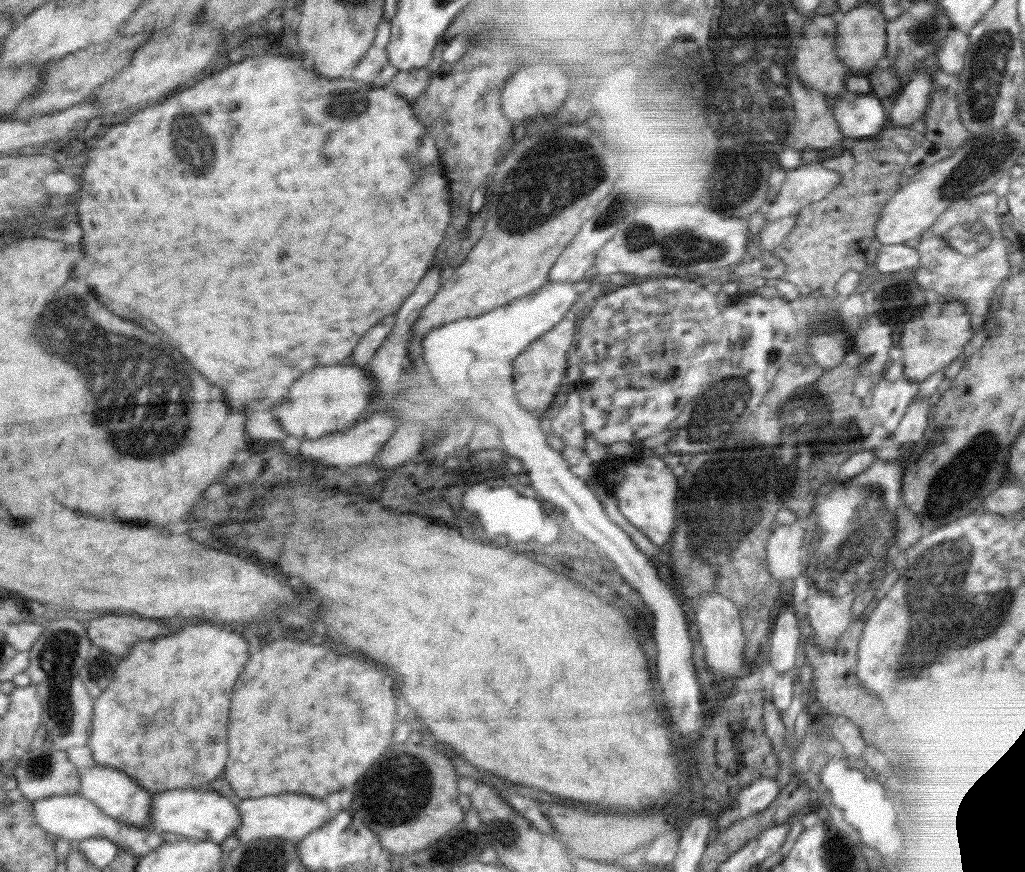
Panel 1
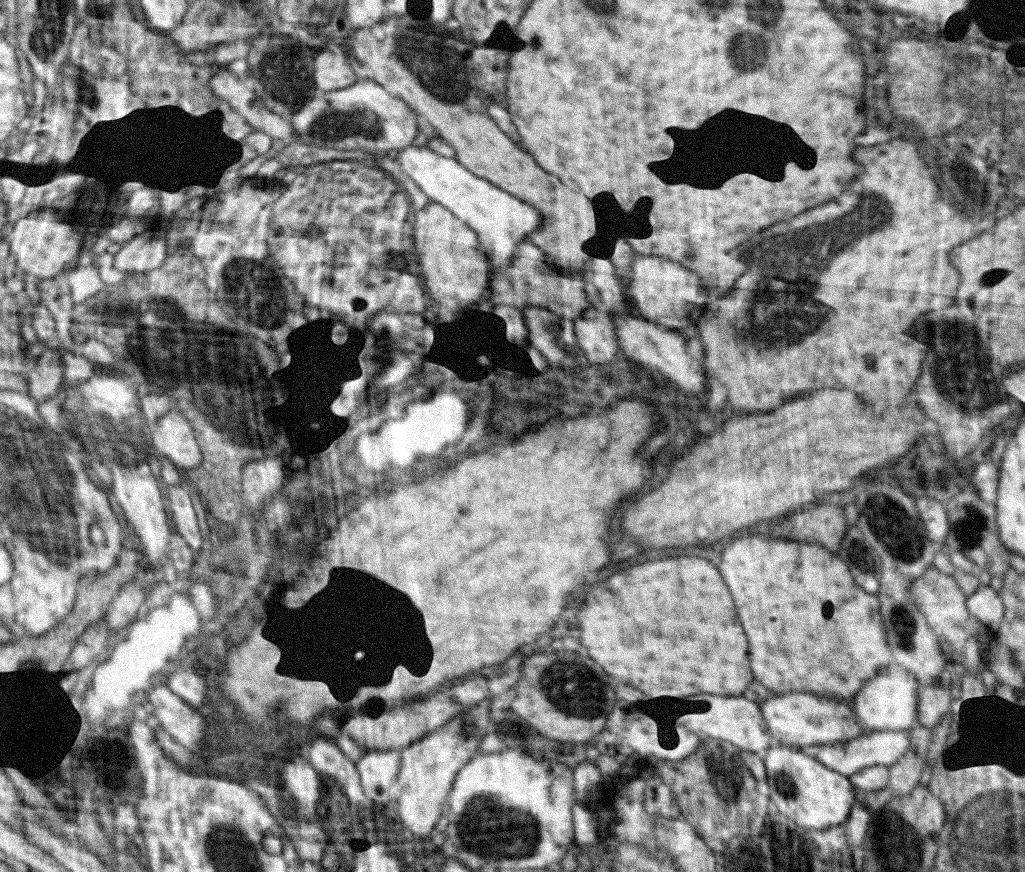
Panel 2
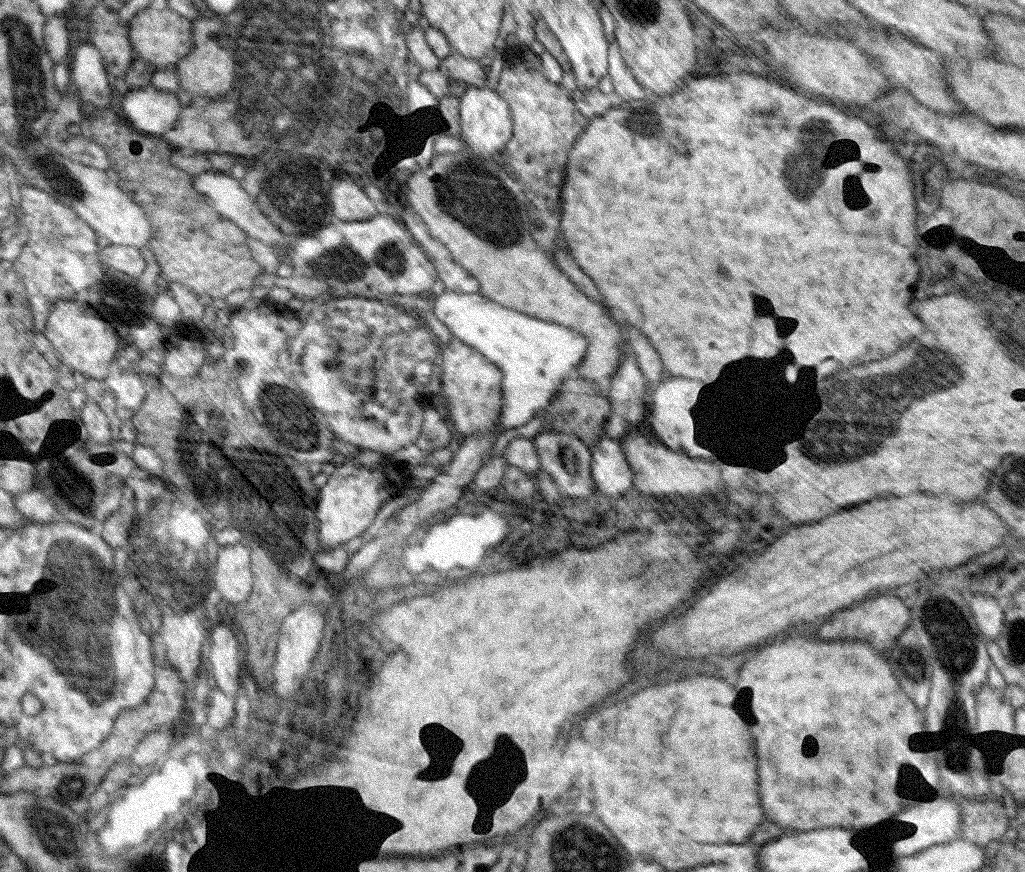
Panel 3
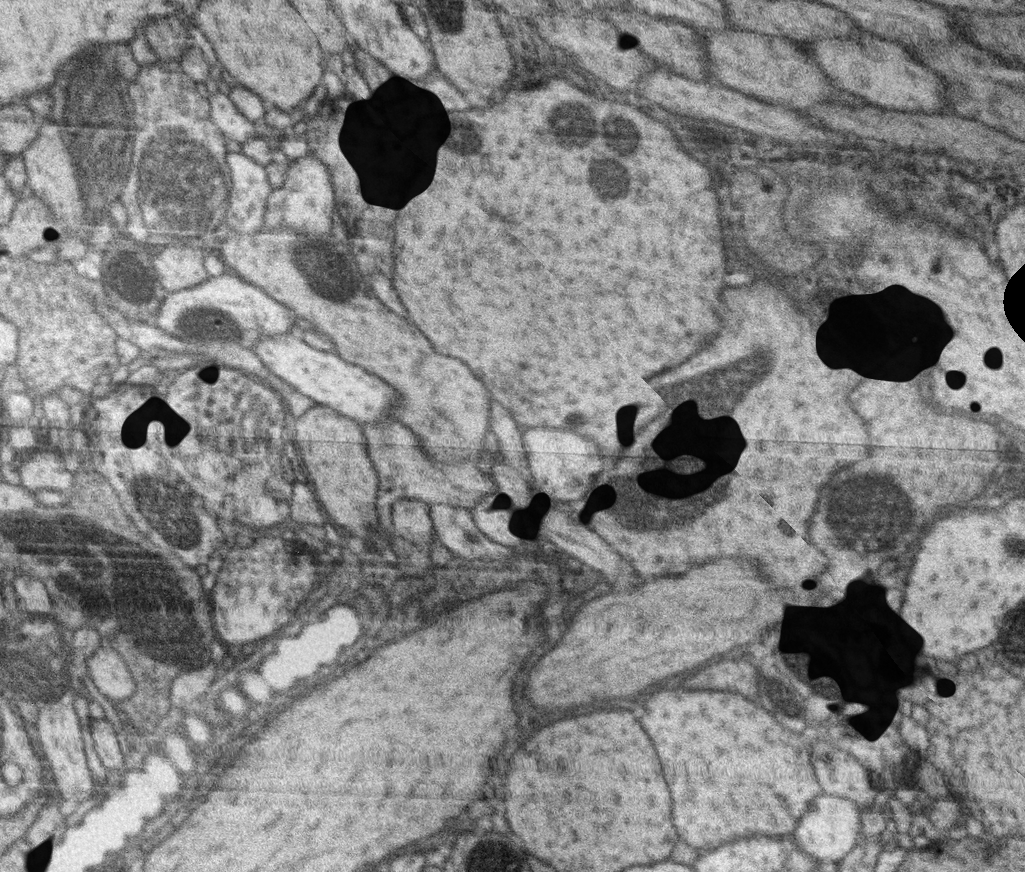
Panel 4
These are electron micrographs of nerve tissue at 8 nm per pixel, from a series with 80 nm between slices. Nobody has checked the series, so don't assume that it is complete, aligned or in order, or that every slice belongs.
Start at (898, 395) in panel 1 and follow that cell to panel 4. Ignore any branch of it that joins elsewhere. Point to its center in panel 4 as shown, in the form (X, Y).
(7, 499)

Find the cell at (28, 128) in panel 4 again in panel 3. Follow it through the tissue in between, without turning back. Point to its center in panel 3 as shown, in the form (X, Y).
(162, 37)

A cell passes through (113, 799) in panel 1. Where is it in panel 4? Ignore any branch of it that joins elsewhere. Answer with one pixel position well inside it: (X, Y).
(830, 830)

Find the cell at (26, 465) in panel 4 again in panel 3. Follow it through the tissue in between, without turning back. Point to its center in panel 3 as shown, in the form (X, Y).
(184, 358)

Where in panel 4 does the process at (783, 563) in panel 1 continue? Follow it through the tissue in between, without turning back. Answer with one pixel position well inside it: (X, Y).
(110, 676)

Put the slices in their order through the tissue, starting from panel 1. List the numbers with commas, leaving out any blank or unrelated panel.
1, 3, 2, 4

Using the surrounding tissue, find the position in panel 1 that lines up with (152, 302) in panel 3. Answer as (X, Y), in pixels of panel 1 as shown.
(870, 300)

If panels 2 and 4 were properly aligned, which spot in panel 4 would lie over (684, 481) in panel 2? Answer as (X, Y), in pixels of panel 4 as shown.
(598, 634)

